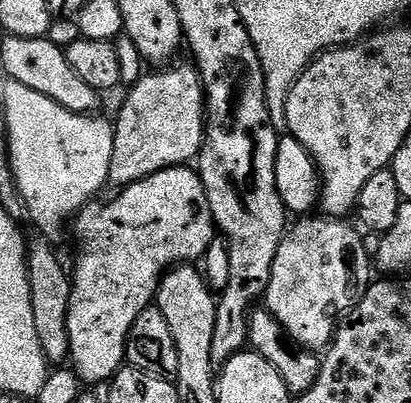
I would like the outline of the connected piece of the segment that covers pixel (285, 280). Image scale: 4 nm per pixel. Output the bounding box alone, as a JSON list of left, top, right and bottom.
[264,216,372,351]

